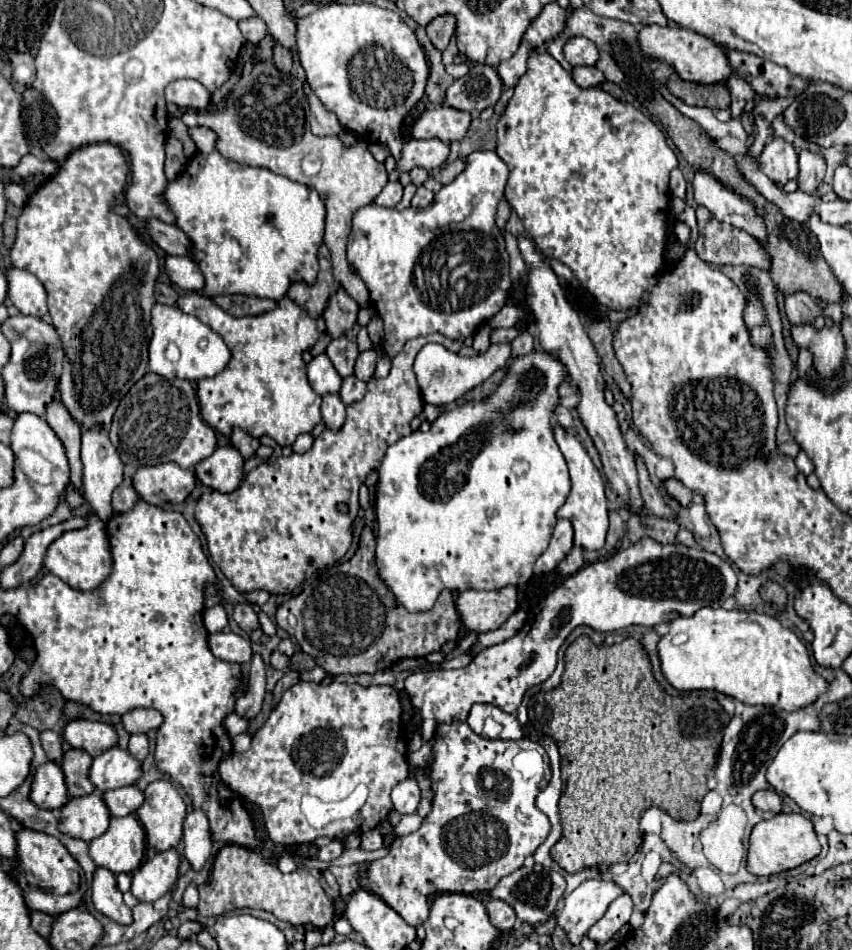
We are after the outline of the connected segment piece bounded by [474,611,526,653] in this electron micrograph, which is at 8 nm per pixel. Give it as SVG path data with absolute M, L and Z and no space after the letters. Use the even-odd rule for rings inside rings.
M516 611L516 613L514 613L512 617L508 617L498 629L488 631L486 635L480 635L480 639L478 639L476 647L474 647L474 653L482 651L482 649L486 649L486 647L490 647L490 645L502 643L502 641L506 641L506 639L510 639L510 637L514 637L514 635L518 633L518 629L522 627L524 619L526 619L526 613L524 613L524 611Z

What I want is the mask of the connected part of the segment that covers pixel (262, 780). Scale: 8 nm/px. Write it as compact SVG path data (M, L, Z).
M300 681L284 691L264 727L252 737L246 753L228 755L218 765L218 781L252 801L264 815L268 837L278 845L312 843L316 837L344 838L374 829L392 813L390 791L408 777L408 749L400 739L402 707L394 687L362 687L332 681L330 685Z

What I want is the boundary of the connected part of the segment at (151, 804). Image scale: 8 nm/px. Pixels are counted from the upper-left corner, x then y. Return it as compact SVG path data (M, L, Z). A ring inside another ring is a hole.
M168 779L154 781L144 791L144 805L136 811L138 821L146 829L146 841L156 851L166 851L182 839L186 819L186 803Z

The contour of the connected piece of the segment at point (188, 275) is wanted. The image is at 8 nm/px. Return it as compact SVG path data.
M168 257L166 273L168 273L170 281L184 291L202 291L204 289L204 275L200 273L198 265L190 257Z

